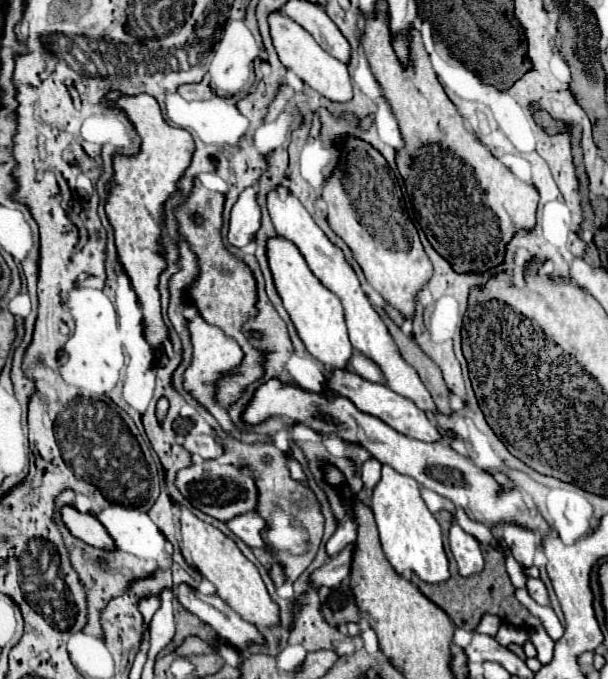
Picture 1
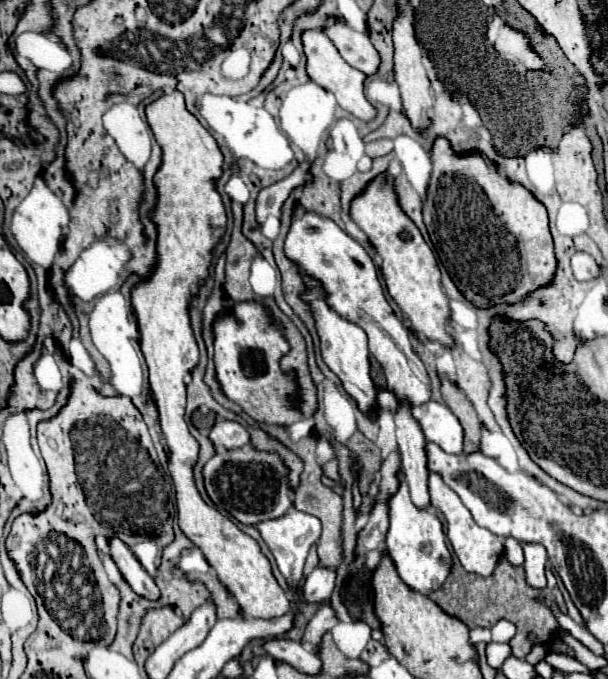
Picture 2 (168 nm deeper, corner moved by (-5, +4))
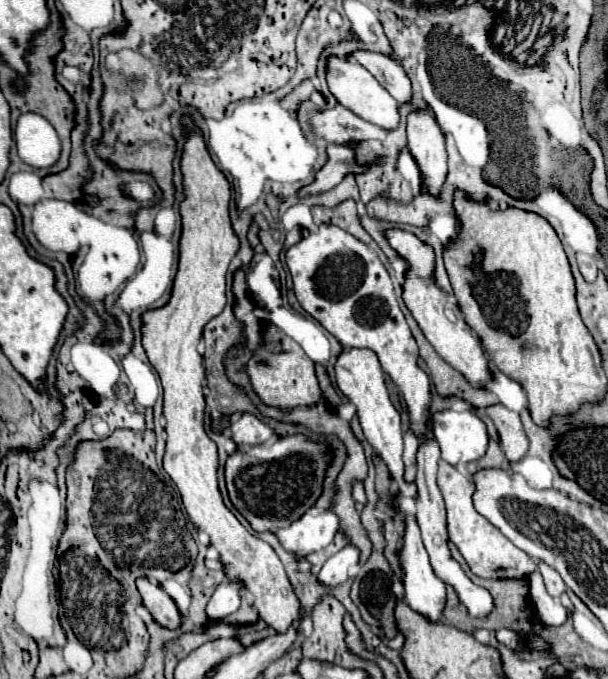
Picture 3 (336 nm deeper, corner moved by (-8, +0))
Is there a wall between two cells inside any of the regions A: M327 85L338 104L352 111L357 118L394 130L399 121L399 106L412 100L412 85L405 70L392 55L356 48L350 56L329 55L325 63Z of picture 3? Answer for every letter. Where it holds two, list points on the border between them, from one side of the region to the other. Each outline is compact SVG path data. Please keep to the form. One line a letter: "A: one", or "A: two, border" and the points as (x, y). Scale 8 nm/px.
A: two, border (350, 55), (375, 79), (400, 104)

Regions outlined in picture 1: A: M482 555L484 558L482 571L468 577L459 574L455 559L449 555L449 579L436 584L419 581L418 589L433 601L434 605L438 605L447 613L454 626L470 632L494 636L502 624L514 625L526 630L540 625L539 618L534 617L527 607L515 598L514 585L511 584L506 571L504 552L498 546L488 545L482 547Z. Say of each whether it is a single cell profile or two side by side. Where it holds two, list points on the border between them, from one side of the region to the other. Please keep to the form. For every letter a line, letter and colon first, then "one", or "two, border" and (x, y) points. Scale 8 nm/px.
A: two, border (502, 623), (491, 612), (485, 612), (473, 629), (474, 631)

